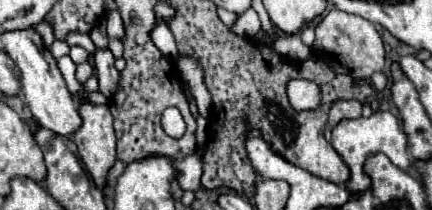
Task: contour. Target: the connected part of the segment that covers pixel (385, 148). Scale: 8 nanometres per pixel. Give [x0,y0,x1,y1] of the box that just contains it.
[332,112,412,190]

